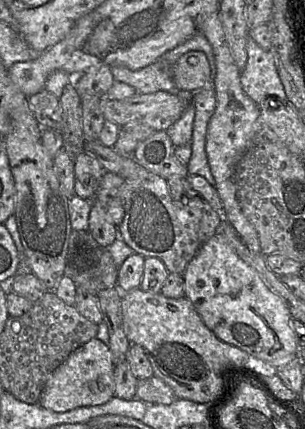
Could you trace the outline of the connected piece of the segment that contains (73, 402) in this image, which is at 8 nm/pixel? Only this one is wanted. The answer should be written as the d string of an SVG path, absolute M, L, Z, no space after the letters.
M92 338L73 351L49 376L38 400L46 409L62 413L83 406L96 406L114 397L114 364L107 345Z

